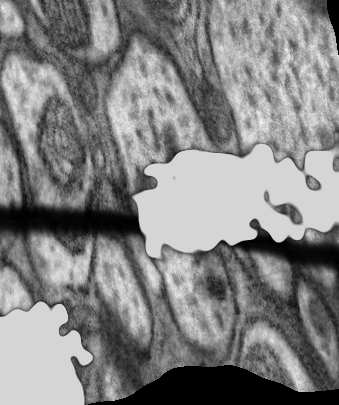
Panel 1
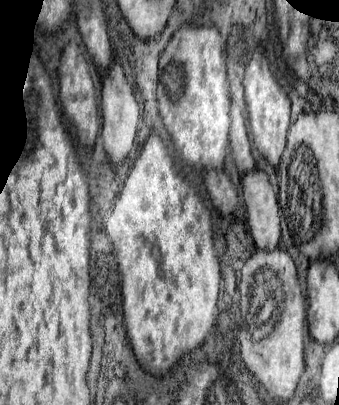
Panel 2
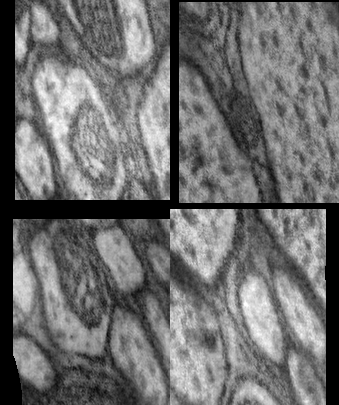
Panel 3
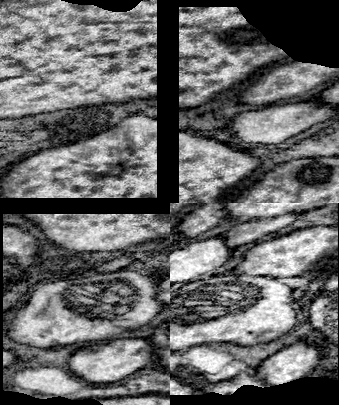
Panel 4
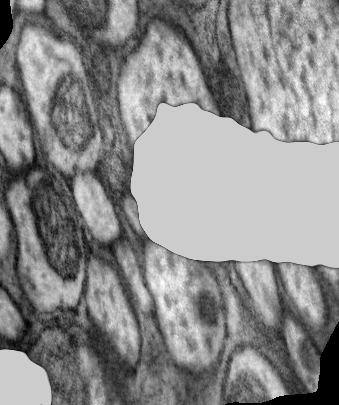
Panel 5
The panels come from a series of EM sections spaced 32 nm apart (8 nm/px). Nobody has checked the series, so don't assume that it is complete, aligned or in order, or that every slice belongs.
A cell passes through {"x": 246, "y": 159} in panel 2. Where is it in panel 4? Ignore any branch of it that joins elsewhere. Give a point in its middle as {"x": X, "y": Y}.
{"x": 249, "y": 232}

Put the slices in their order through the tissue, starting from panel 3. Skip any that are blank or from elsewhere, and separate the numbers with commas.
3, 1, 5, 4, 2

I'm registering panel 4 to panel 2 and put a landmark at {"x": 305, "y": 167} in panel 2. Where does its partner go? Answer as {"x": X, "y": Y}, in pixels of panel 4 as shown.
{"x": 236, "y": 298}

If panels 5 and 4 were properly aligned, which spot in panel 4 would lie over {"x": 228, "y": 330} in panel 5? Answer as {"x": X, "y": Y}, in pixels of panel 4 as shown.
{"x": 337, "y": 155}

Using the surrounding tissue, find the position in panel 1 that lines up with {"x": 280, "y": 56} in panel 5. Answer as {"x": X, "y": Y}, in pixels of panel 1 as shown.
{"x": 263, "y": 68}

